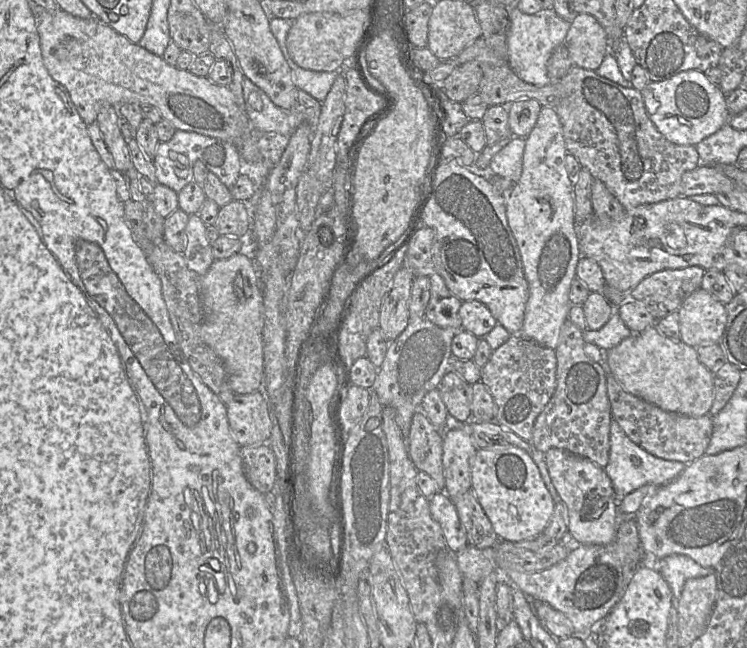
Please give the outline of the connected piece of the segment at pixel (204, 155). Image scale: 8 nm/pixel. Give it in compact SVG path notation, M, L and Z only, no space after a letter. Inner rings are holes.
M176 130L175 134L168 142L160 142L156 149L153 163L155 166L155 181L180 192L186 185L194 180L193 166L197 160L201 160L209 172L215 174L220 181L231 189L236 183L239 175L243 173L243 163L238 148L227 141L205 136L196 132ZM177 168L188 169L186 178L180 178L176 174Z

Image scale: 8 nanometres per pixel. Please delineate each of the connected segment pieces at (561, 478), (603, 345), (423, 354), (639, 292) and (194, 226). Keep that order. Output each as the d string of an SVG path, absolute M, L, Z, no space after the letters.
M558 448L544 453L552 483L568 510L568 538L573 544L606 545L616 535L620 515L618 499L604 468L593 461Z
M615 309L609 321L602 328L595 331L585 329L583 338L585 343L594 344L602 351L608 351L632 334L632 331L625 325L617 309Z
M425 317L410 319L405 330L389 342L382 365L371 391L374 392L382 406L391 406L396 413L396 421L402 435L407 439L413 415L420 409L423 397L431 390L437 389L445 373L450 370L454 359L451 343L458 331L441 328Z
M699 266L658 271L632 288L629 298L642 302L658 321L677 311L689 295L701 288L705 272Z
M198 214L189 215L183 256L189 269L199 276L205 275L214 262L211 244L206 236L206 225Z

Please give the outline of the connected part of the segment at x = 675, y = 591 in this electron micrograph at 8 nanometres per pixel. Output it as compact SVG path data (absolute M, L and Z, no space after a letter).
M684 554L668 555L656 560L655 563L645 561L644 565L654 566L664 577L672 592L672 605L676 608L686 580L714 574L713 568L703 567Z

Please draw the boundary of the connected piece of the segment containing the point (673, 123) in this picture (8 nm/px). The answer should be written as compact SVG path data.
M698 70L683 71L660 82L648 82L640 92L653 124L668 141L675 144L695 146L730 119L726 95Z

